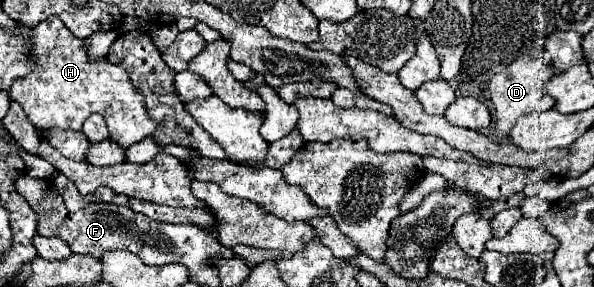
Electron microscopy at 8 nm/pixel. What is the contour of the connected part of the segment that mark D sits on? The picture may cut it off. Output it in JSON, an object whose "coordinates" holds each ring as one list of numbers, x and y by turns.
{"coordinates":[[517,60,513,64,509,64,501,74,495,74,491,80,489,80,489,98,495,106,495,114,497,114,497,122,495,122,495,128,493,128,493,134,503,140,509,136,509,130,513,128,515,120,519,116,525,116,525,114,531,114,531,112,545,112,545,110,551,110,555,106,555,100,547,94,543,94,539,98,539,84,547,82,551,78,551,68,545,60]]}

